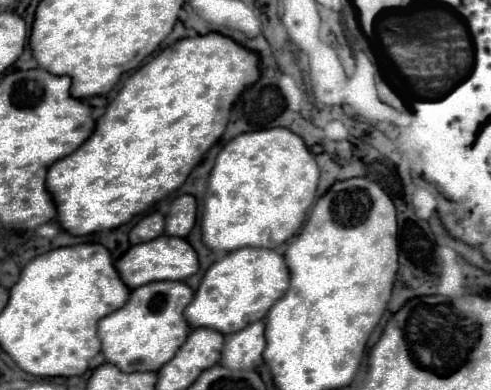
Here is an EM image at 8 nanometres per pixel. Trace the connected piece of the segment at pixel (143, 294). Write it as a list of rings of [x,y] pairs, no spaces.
[[[183,281],[147,283],[131,291],[129,301],[121,309],[105,315],[97,325],[105,361],[125,373],[159,371],[187,339],[189,327],[183,311],[191,299],[193,291]]]

